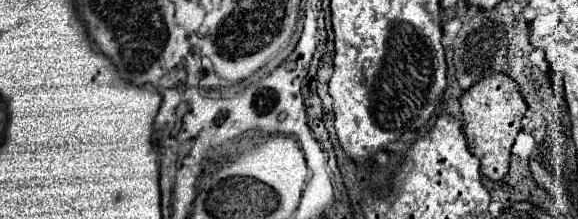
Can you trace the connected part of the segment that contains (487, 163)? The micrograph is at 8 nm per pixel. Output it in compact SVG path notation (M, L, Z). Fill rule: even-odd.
M492 73L460 95L460 107L464 115L464 133L470 153L480 159L480 169L488 179L502 179L508 173L510 149L514 145L516 133L520 131L520 121L526 111L526 101L520 93L518 83L504 73Z

